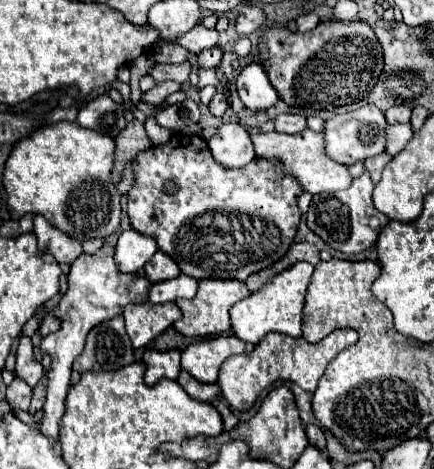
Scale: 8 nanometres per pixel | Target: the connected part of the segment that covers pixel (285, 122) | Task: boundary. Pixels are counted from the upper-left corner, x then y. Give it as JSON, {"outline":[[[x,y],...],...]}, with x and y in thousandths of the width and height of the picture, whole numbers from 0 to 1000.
{"outline":[[[645,243],[636,256],[636,277],[659,281],[659,286],[687,286],[705,273],[705,247],[682,247],[682,243]]]}

